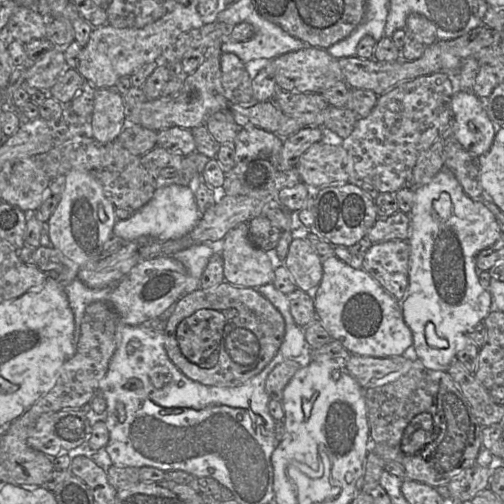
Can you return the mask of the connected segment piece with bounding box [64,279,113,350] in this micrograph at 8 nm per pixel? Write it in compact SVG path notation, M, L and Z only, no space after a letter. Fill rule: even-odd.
M75 279L64 286L65 293L75 318L73 338L75 350L80 337L81 321L86 307L95 301L108 301L112 288L113 286L107 286L100 289L93 289L85 285L79 279Z

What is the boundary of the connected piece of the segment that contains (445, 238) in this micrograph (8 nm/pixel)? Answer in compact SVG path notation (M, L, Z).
M443 169L431 181L416 188L409 216L409 284L400 307L403 319L412 332L411 354L429 369L447 370L460 347L467 342L470 330L483 322L493 309L490 292L480 284L476 259L482 250L499 239L501 228L490 209L483 202L467 196L448 169Z

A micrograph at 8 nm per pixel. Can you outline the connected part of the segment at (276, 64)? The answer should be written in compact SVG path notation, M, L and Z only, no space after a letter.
M308 46L295 52L283 54L271 60L276 86L291 93L321 93L342 79L339 60L327 50Z

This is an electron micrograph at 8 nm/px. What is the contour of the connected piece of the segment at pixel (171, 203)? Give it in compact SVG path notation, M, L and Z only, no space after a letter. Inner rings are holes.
M172 184L157 189L152 199L125 220L117 220L113 234L128 241L141 236L162 240L178 239L188 234L197 224L201 214L197 208L194 191L189 186Z

